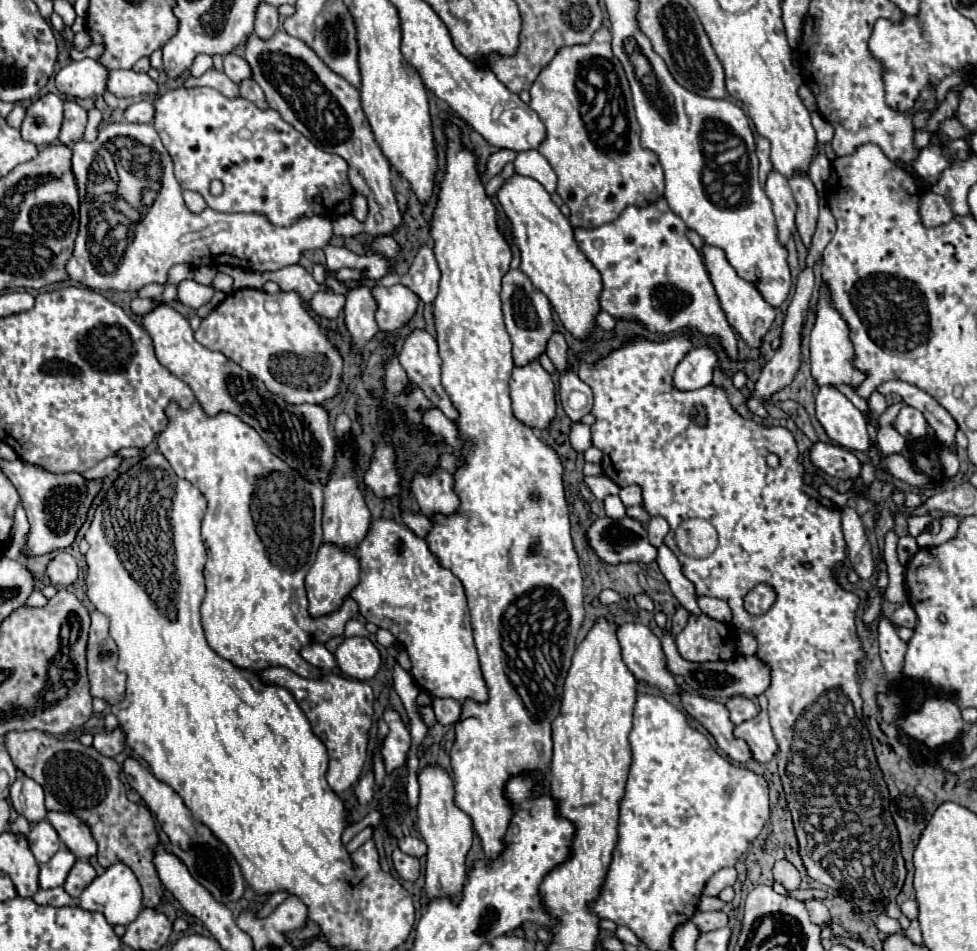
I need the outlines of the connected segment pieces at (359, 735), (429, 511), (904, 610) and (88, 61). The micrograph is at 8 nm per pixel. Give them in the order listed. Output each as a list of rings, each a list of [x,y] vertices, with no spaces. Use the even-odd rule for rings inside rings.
[[[266,668],[258,674],[258,678],[264,684],[270,686],[284,686],[298,706],[304,710],[306,718],[310,720],[312,732],[324,742],[328,748],[330,764],[328,764],[328,784],[334,792],[344,792],[352,784],[358,782],[358,776],[362,772],[364,760],[368,756],[368,732],[372,726],[372,714],[374,714],[374,694],[372,688],[366,682],[350,680],[336,674],[326,674],[314,680],[296,676],[288,668]]]
[[[442,468],[434,470],[432,476],[416,476],[416,480],[412,480],[412,490],[422,514],[428,518],[436,514],[452,516],[460,510],[460,498],[454,490],[454,478]]]
[[[906,602],[904,606],[900,606],[900,608],[892,614],[892,624],[914,630],[914,628],[916,628],[916,612],[914,612],[914,608],[912,608],[908,602]]]
[[[84,58],[80,62],[70,62],[56,74],[56,88],[74,98],[96,98],[104,94],[106,68],[92,58]]]

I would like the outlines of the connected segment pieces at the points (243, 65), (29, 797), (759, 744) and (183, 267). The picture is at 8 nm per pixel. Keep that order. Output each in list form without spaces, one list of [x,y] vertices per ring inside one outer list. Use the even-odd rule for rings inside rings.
[[[228,54],[228,56],[224,58],[224,72],[226,72],[226,76],[228,76],[232,82],[236,82],[236,84],[240,84],[240,82],[246,80],[246,78],[252,78],[252,68],[250,68],[250,64],[248,64],[242,56],[238,56],[238,54]]]
[[[18,776],[10,786],[10,804],[18,814],[22,814],[30,824],[46,818],[48,810],[44,806],[44,790],[28,776]]]
[[[762,710],[756,718],[736,726],[734,728],[734,736],[742,738],[748,744],[748,748],[752,752],[752,758],[756,762],[768,762],[778,750],[776,740],[774,740],[772,730],[770,730],[770,722],[768,722],[766,710]]]
[[[178,264],[176,268],[172,268],[172,272],[168,274],[168,284],[178,284],[182,280],[188,280],[194,276],[194,270],[188,268],[188,264]]]

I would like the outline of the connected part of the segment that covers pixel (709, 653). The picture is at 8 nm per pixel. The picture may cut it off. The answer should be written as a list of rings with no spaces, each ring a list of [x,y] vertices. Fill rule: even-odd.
[[[706,614],[700,618],[690,616],[686,628],[676,638],[678,652],[690,662],[730,660],[734,656],[736,640],[728,632],[734,632],[728,624],[714,622]]]

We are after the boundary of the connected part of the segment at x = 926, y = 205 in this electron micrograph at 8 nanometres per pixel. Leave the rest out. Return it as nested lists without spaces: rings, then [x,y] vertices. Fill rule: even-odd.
[[[932,192],[924,194],[924,200],[920,202],[920,214],[926,228],[948,224],[948,220],[954,218],[950,204],[942,196],[936,196]]]

